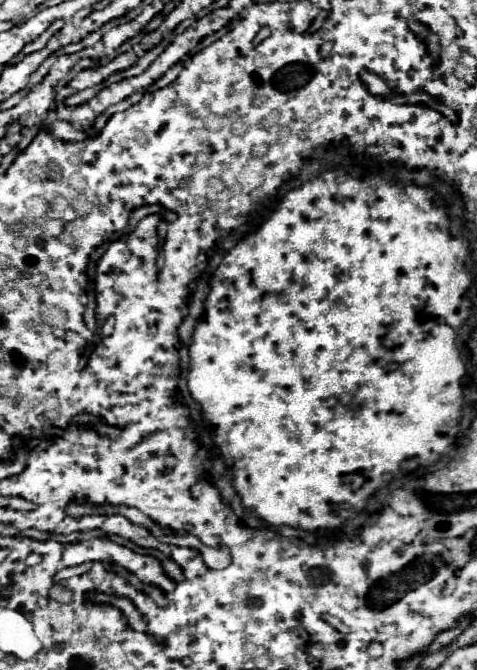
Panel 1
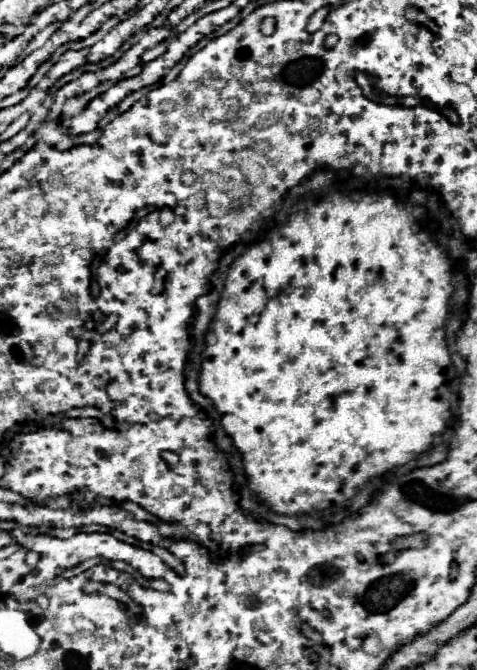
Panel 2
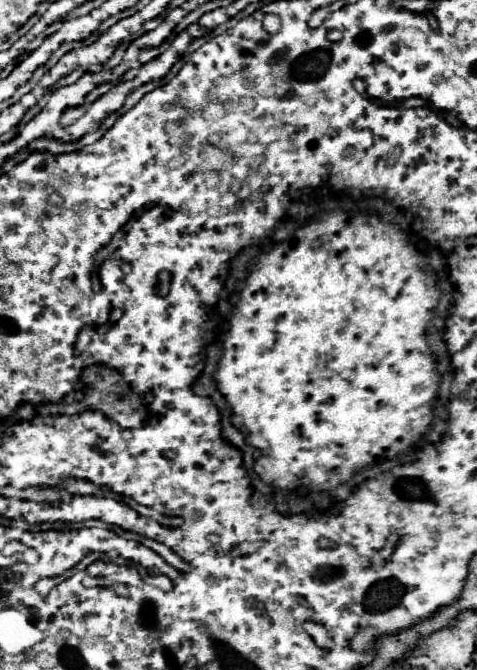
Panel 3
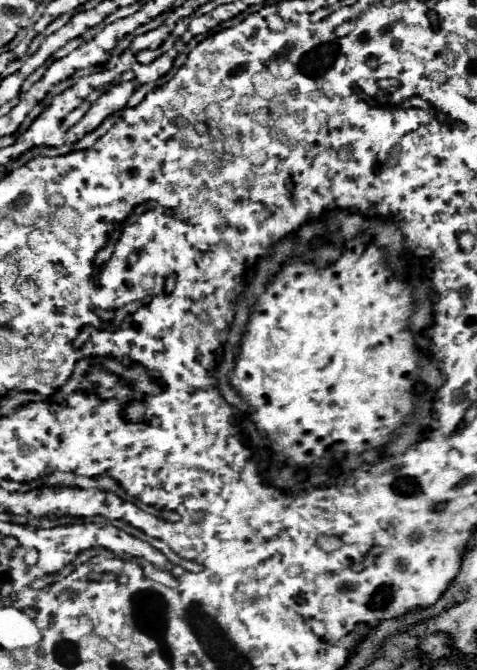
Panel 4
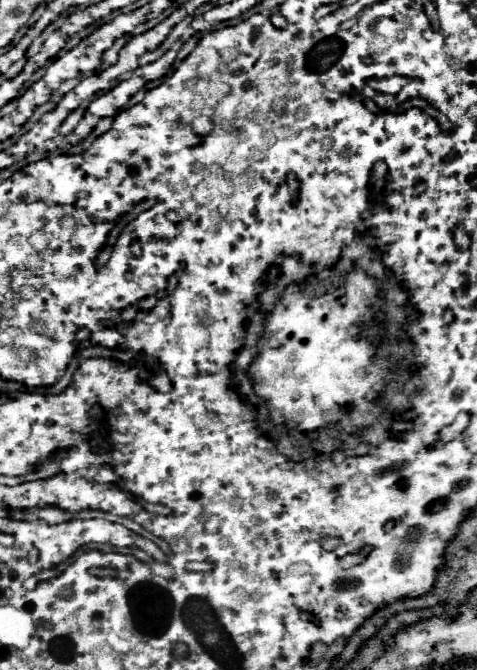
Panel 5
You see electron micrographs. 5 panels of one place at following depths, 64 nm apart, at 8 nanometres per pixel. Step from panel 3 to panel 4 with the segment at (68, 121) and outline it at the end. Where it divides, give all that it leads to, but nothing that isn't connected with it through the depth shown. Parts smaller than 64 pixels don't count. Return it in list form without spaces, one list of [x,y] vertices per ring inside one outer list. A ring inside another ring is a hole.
[[[84,101],[78,108],[70,112],[62,121],[61,128],[64,131],[74,126],[88,111],[90,104]]]

